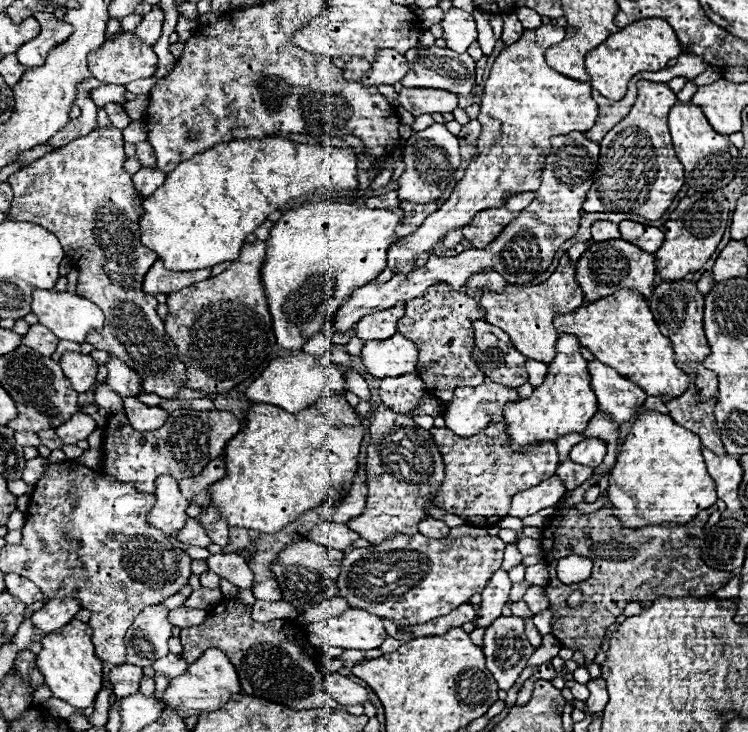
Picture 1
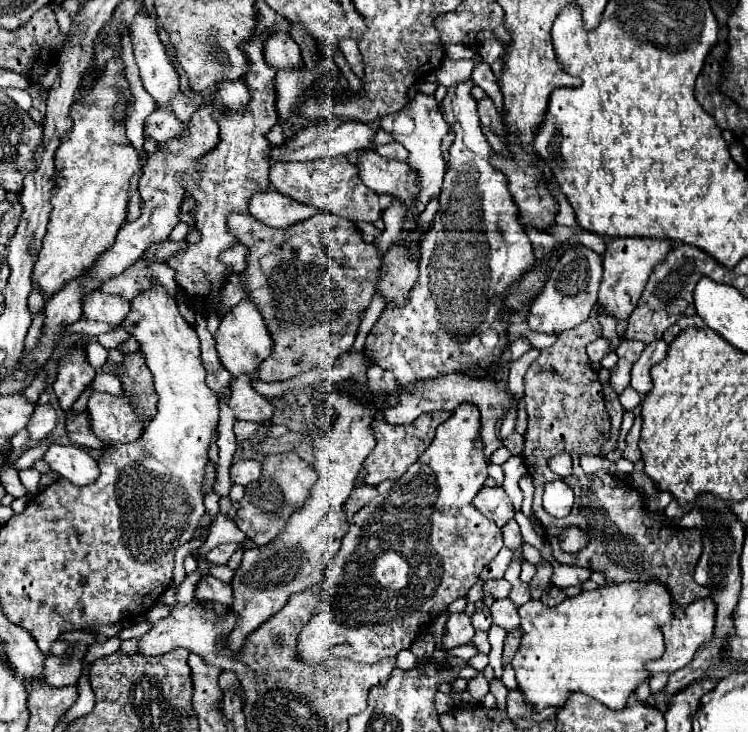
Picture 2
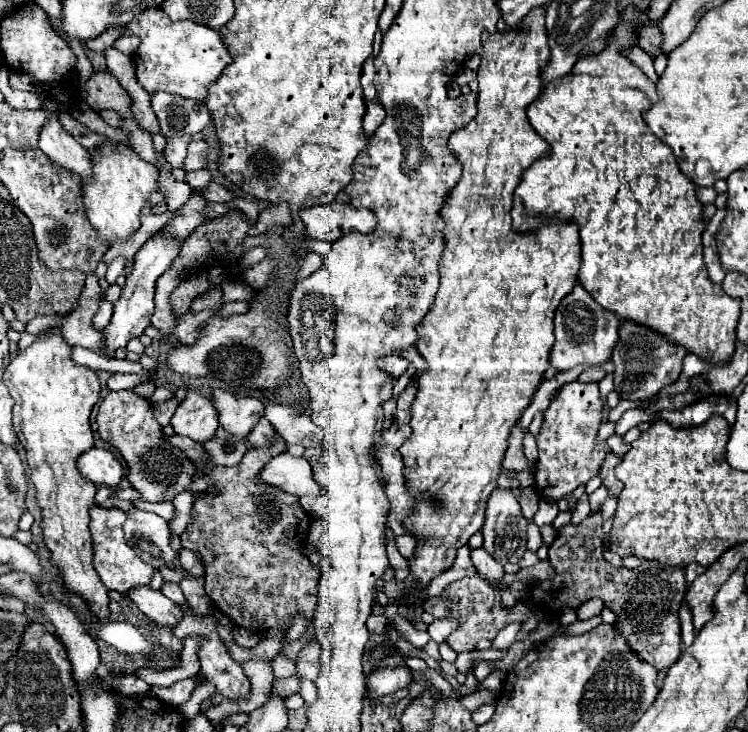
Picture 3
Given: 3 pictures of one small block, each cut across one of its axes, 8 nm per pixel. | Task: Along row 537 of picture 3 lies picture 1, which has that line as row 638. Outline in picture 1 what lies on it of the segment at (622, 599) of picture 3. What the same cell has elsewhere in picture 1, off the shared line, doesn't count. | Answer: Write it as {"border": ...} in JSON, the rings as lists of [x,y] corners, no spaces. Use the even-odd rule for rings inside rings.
{"border":[[[562,500],[556,506],[556,516],[548,522],[542,534],[542,556],[548,562],[550,582],[546,586],[546,596],[550,600],[552,616],[552,634],[560,640],[560,644],[580,650],[584,654],[586,664],[594,660],[600,650],[606,628],[616,622],[616,618],[624,612],[626,604],[632,600],[640,600],[644,606],[650,606],[654,598],[660,596],[686,596],[686,594],[714,594],[720,590],[732,574],[726,571],[708,568],[700,554],[698,546],[702,546],[702,524],[700,526],[644,526],[644,528],[624,528],[622,522],[614,516],[614,508],[600,508],[594,514],[580,514],[574,506],[562,506]],[[578,554],[586,556],[594,562],[592,576],[578,584],[562,584],[556,578],[556,562],[564,556]],[[686,566],[686,586],[680,586],[682,580],[676,576],[676,582],[670,582],[672,572]],[[582,590],[586,602],[582,608],[572,610],[566,606],[566,598],[570,592]]]}

